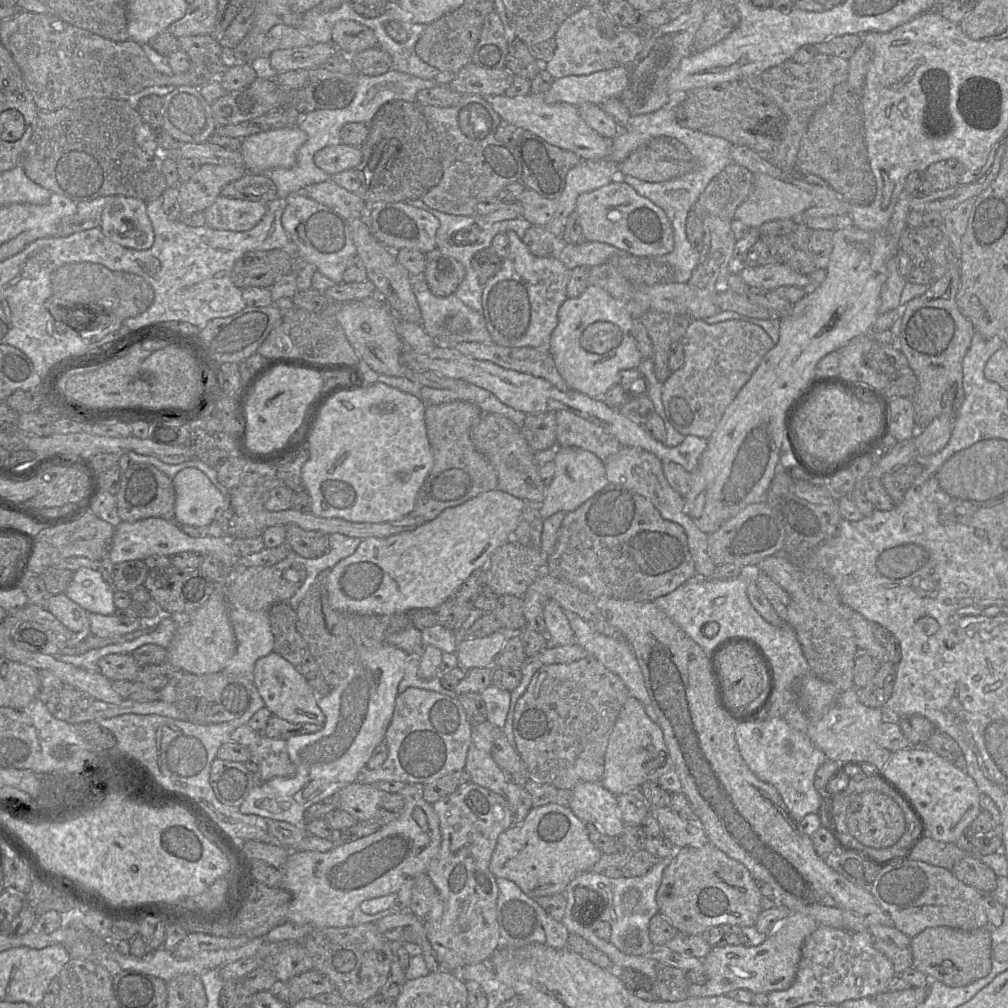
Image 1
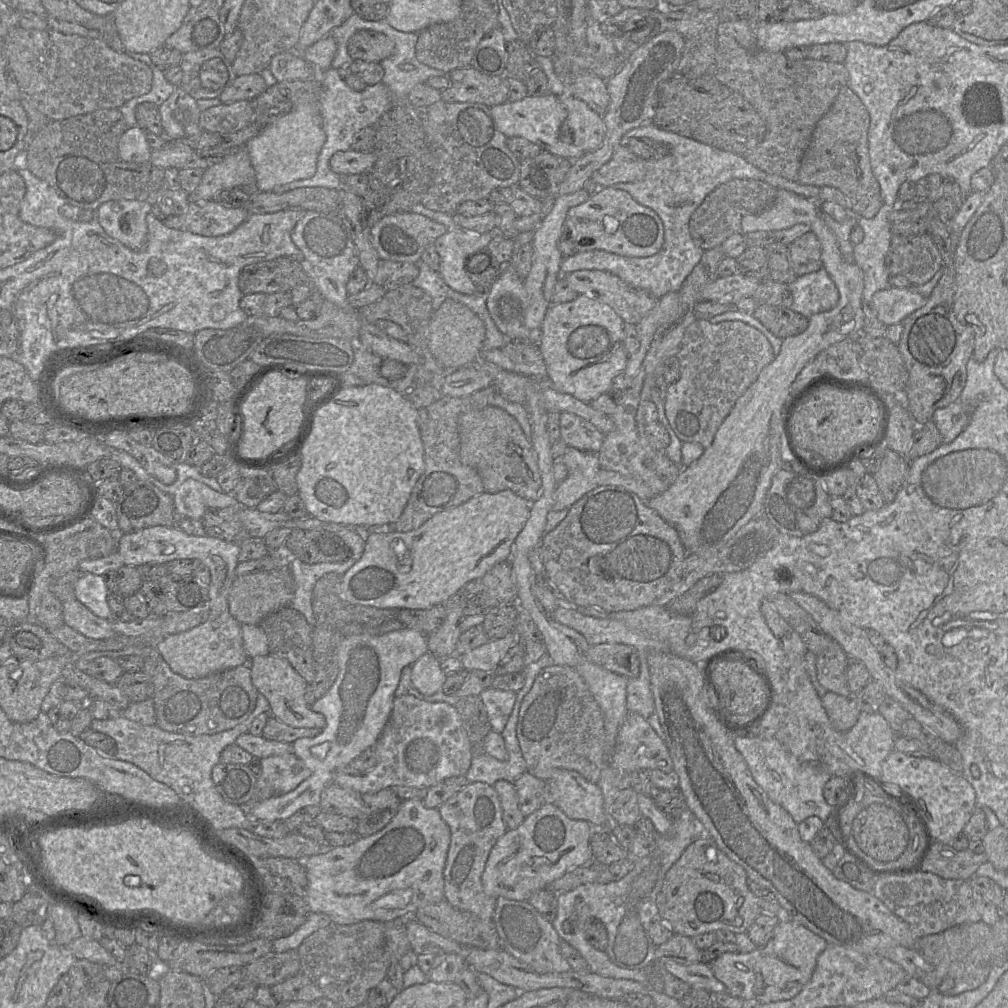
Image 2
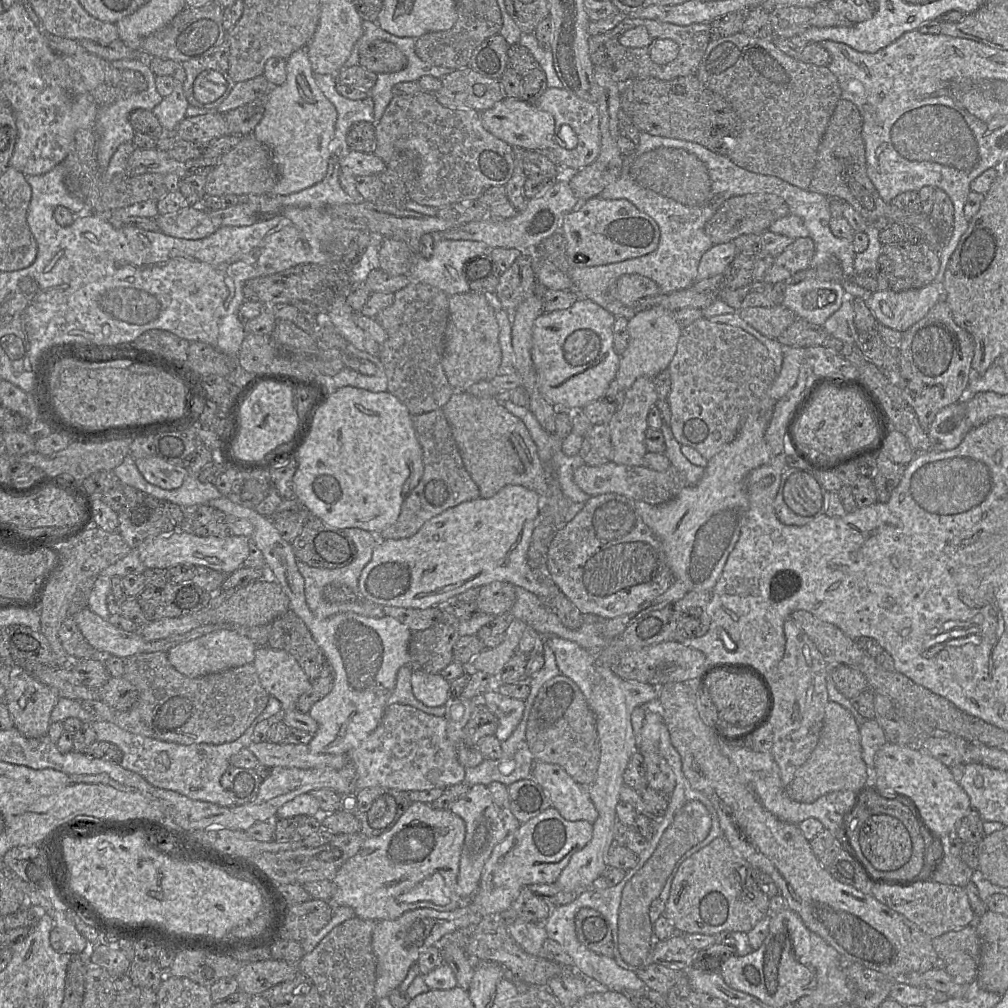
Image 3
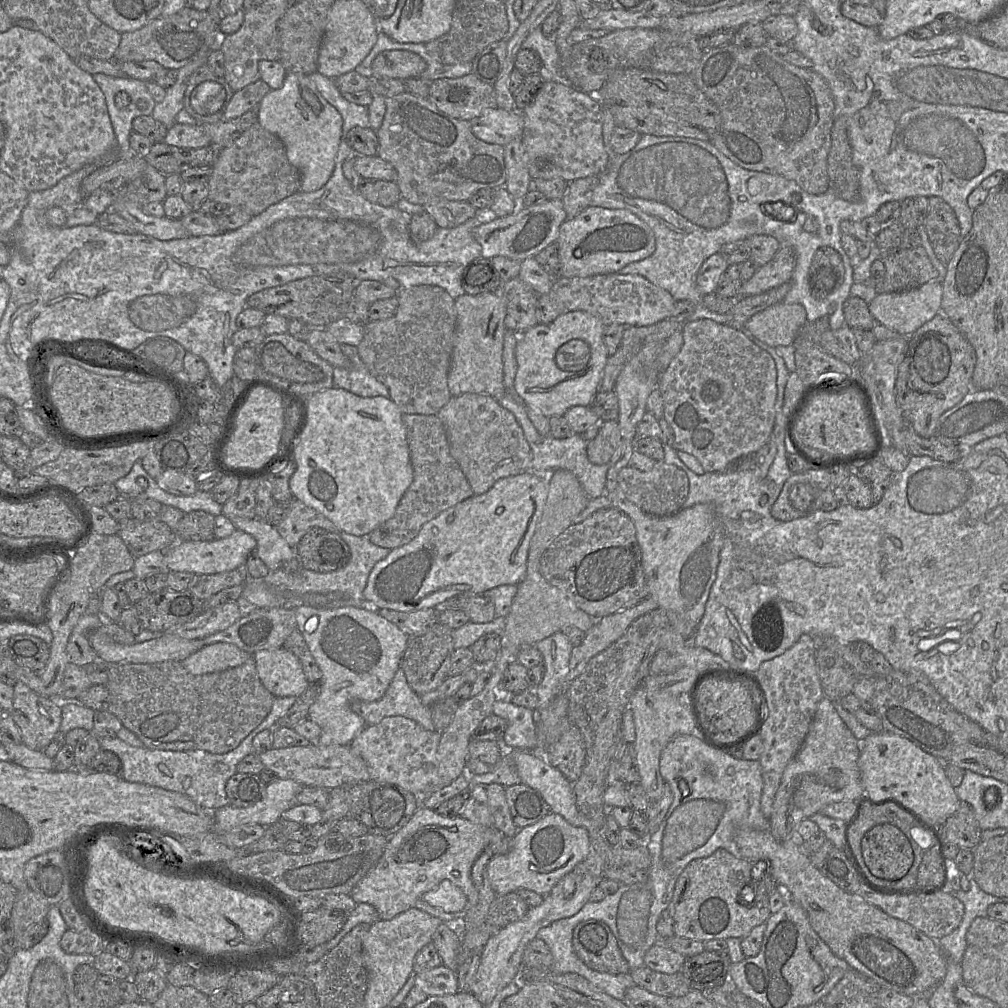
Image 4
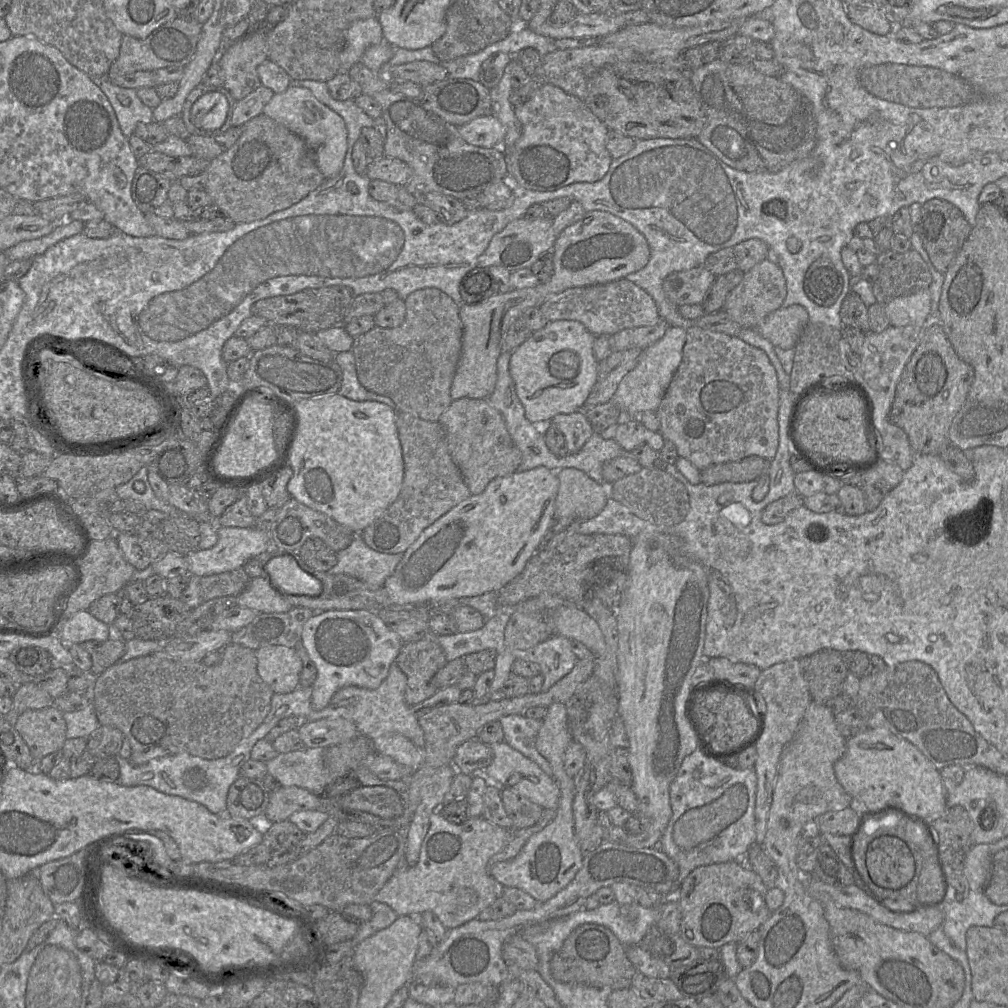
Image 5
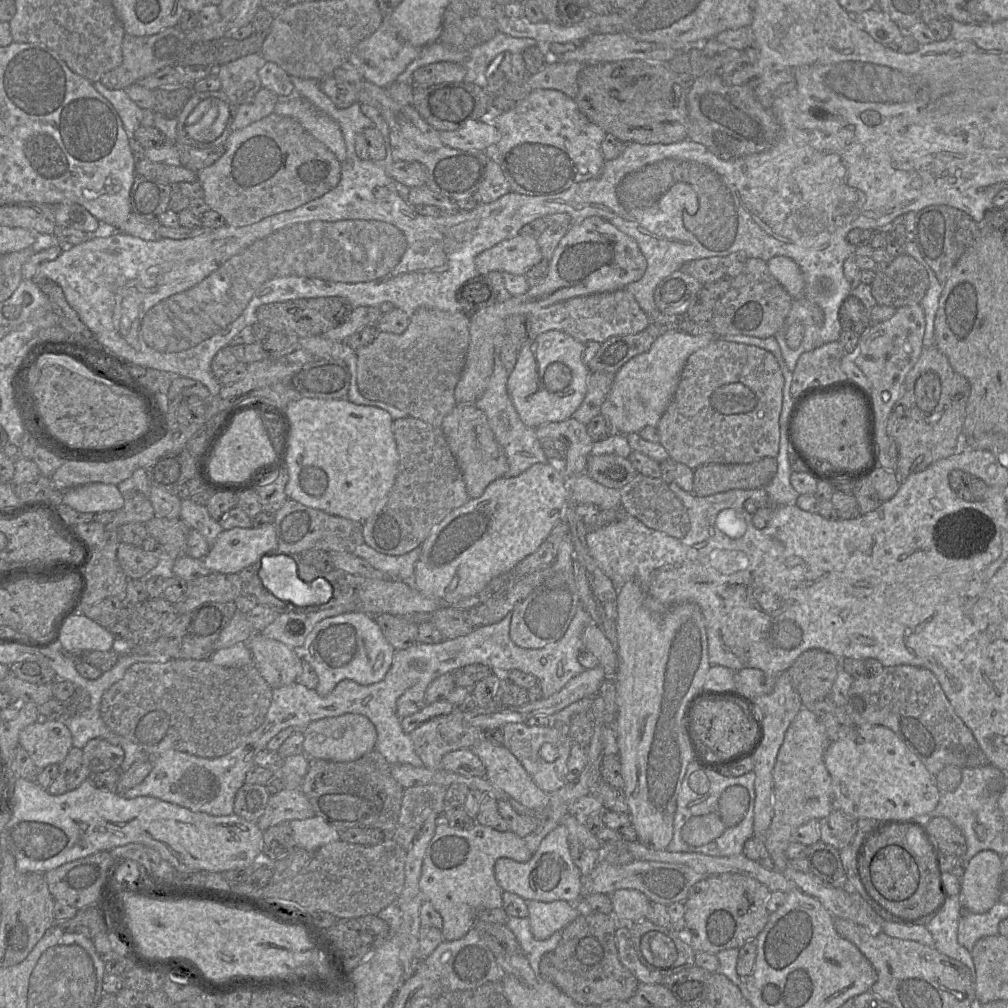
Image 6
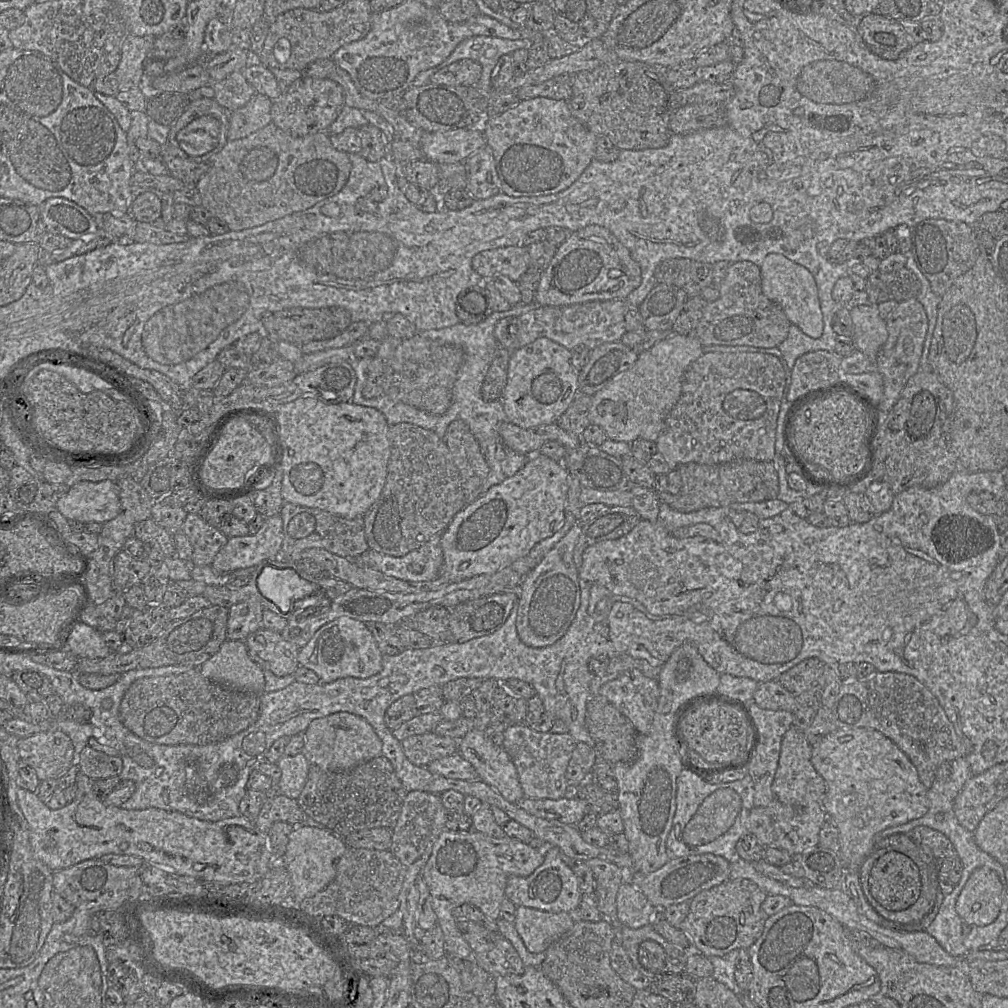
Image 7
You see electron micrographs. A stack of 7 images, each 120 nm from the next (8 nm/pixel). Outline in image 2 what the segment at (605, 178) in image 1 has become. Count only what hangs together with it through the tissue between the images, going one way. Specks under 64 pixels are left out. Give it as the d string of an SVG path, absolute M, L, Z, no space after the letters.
M581 189L572 194L558 197L550 211L538 228L534 231L532 245L534 249L533 263L531 270L524 280L524 285L528 293L529 301L524 315L524 324L531 331L538 331L541 328L545 313L552 305L551 298L555 285L561 276L561 262L563 255L558 248L558 242L565 225L568 211L585 202L591 193L587 189Z

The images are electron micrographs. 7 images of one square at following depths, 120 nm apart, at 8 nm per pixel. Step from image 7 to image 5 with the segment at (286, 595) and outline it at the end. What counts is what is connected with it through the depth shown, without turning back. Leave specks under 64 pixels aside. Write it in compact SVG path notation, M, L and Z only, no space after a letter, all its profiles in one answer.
M291 555L271 558L264 566L264 573L282 594L318 596L322 592L321 581L301 569Z

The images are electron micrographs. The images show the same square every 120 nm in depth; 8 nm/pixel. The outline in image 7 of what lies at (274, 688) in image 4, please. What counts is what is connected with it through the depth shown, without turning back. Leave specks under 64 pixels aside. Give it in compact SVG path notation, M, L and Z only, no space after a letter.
M261 627L244 642L250 657L262 670L269 670L278 677L293 674L299 666L300 647L285 640L280 632Z

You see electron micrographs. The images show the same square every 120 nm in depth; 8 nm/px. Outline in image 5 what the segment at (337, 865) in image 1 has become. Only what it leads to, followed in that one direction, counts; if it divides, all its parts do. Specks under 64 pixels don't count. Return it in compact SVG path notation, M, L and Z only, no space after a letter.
M434 812L430 816L430 827L421 845L419 860L414 866L408 866L404 863L402 867L398 868L392 877L386 882L382 889L375 896L375 901L387 904L390 906L398 916L420 916L426 911L434 913L443 926L447 930L457 928L473 919L477 919L478 915L488 906L490 906L498 897L502 897L503 886L497 882L488 872L489 859L503 850L510 841L510 830L497 826L485 820L482 817L469 818L461 824L454 824L447 821L439 812Z

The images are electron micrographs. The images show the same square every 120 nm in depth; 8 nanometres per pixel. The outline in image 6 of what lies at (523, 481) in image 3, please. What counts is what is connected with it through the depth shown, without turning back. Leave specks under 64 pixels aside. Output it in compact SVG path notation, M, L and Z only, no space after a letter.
M460 403L442 421L442 431L461 470L470 498L480 497L495 479L509 470L503 447L497 442L486 414L474 403Z

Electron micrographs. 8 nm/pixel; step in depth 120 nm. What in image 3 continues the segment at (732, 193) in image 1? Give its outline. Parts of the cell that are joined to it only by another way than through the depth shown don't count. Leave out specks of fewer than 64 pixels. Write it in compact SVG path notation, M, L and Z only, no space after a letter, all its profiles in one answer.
M758 192L733 196L722 203L711 219L705 224L704 231L714 245L733 241L744 234L761 234L769 226L786 215L789 207L784 199L773 193Z

